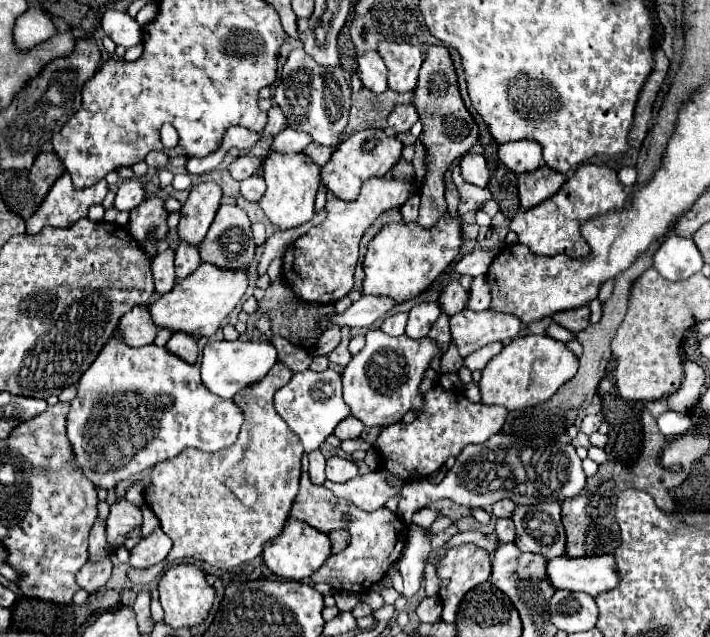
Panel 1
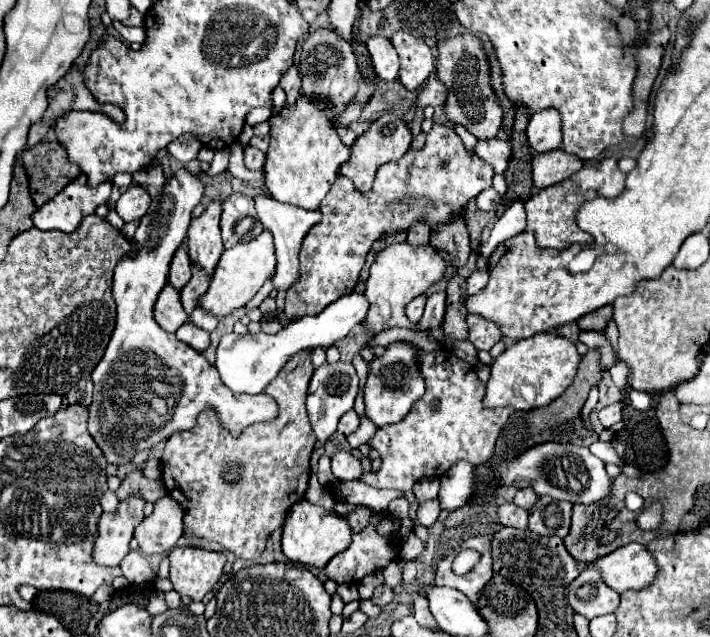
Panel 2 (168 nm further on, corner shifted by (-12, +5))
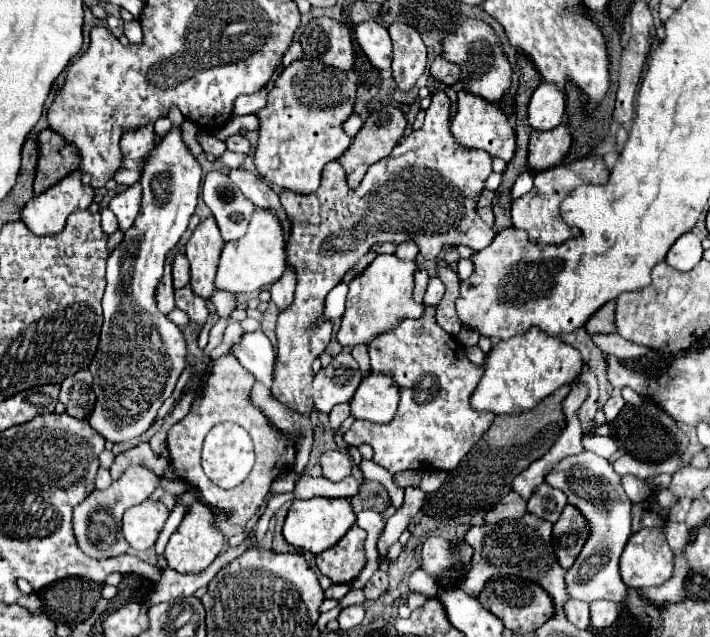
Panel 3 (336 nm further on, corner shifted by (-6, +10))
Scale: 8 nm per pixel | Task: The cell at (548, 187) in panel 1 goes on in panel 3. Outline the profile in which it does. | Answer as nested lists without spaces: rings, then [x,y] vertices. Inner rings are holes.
[[[560,124],[558,128],[550,132],[536,132],[530,134],[530,150],[528,150],[528,166],[534,172],[558,166],[560,160],[570,150],[570,130],[566,124]]]

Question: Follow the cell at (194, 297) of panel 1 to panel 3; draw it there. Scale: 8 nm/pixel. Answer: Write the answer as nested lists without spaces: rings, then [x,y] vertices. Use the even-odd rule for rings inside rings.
[[[256,208],[246,236],[224,244],[216,272],[216,288],[234,294],[246,294],[246,292],[262,290],[264,286],[272,286],[286,270],[284,248],[286,248],[286,240],[284,240],[282,224],[278,224],[278,216],[274,216],[274,212],[268,209]]]

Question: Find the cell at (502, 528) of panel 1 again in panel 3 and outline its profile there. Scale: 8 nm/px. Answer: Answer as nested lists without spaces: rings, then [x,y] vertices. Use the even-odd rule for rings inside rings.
[[[510,492],[486,514],[484,520],[496,524],[506,518],[522,518],[524,514],[526,514],[526,500],[518,492]]]

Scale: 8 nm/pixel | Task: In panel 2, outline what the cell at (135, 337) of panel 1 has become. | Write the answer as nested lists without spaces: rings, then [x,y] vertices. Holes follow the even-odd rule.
[[[166,285],[160,291],[156,305],[154,305],[154,317],[156,317],[156,323],[168,333],[176,333],[176,329],[182,323],[186,323],[188,313],[184,311],[180,303],[180,293],[172,285]]]

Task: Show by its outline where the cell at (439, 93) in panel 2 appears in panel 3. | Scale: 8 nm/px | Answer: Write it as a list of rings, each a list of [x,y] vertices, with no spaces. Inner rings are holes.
[[[436,56],[434,62],[430,64],[430,74],[432,78],[444,82],[444,84],[456,84],[460,78],[460,68],[454,62],[448,62],[444,56]]]

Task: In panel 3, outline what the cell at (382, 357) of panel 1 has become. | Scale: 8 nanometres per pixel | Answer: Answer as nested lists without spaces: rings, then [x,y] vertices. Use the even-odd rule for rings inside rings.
[[[368,374],[350,400],[352,416],[370,422],[390,422],[398,408],[398,386],[390,376]]]

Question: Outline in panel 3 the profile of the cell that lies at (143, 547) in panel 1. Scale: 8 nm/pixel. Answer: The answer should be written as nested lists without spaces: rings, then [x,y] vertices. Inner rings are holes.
[[[146,500],[132,506],[122,518],[122,530],[126,542],[134,550],[148,550],[156,544],[160,530],[168,520],[170,510],[160,500]]]

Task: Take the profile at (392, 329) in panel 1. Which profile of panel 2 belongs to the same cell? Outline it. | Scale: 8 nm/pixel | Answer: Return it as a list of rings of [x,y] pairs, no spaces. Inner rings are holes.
[[[420,295],[416,297],[412,303],[408,303],[406,307],[406,317],[412,321],[412,323],[418,323],[420,317],[422,317],[422,311],[424,311],[424,303],[426,303],[426,297]]]

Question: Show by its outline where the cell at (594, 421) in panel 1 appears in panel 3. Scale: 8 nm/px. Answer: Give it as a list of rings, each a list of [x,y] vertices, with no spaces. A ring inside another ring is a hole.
[[[618,394],[618,396],[612,396],[606,404],[604,404],[604,414],[606,414],[606,418],[608,418],[608,422],[612,422],[616,416],[618,416],[618,412],[624,408],[624,398]]]

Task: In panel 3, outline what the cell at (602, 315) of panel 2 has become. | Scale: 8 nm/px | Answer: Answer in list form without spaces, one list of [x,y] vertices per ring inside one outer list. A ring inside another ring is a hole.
[[[610,300],[588,320],[586,330],[590,334],[612,334],[612,332],[616,332],[614,312],[616,312],[616,300]]]

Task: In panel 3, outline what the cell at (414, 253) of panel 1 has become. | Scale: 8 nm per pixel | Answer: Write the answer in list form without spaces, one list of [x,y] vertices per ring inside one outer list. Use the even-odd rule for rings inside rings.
[[[382,254],[376,256],[376,260],[348,284],[346,312],[342,316],[342,326],[336,334],[338,342],[344,348],[370,344],[370,340],[374,340],[382,332],[396,328],[402,320],[418,318],[424,313],[424,305],[416,304],[412,300],[414,270],[416,270],[414,260],[398,260],[392,254]]]

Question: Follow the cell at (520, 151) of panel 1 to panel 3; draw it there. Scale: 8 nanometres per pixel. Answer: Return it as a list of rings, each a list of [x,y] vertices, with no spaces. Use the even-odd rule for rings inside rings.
[[[542,82],[528,104],[528,122],[534,130],[552,130],[564,120],[566,96],[556,84]]]

